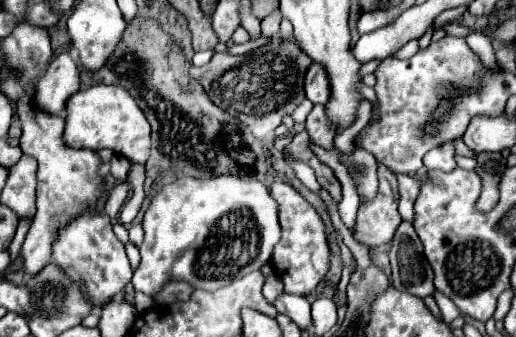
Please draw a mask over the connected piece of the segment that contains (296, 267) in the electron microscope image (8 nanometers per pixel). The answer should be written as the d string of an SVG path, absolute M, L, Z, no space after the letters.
M274 183L270 187L270 193L278 203L278 219L282 227L282 239L276 245L274 257L272 257L272 263L278 269L276 275L282 279L286 293L306 295L320 283L320 279L328 271L330 247L326 241L324 223L314 211L314 207L294 187L286 183Z

